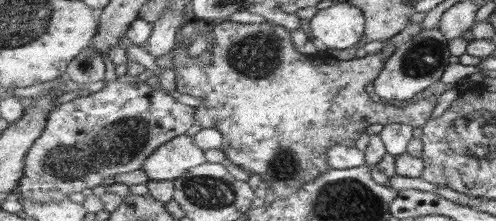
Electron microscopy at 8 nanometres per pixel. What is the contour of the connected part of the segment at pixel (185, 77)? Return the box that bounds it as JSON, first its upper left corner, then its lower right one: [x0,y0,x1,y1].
[172,18,440,199]

